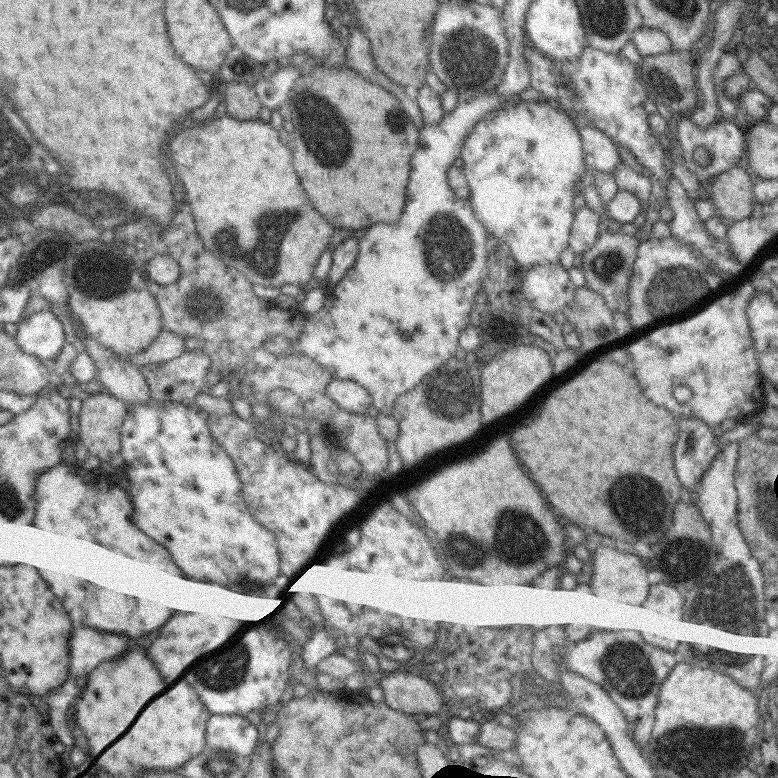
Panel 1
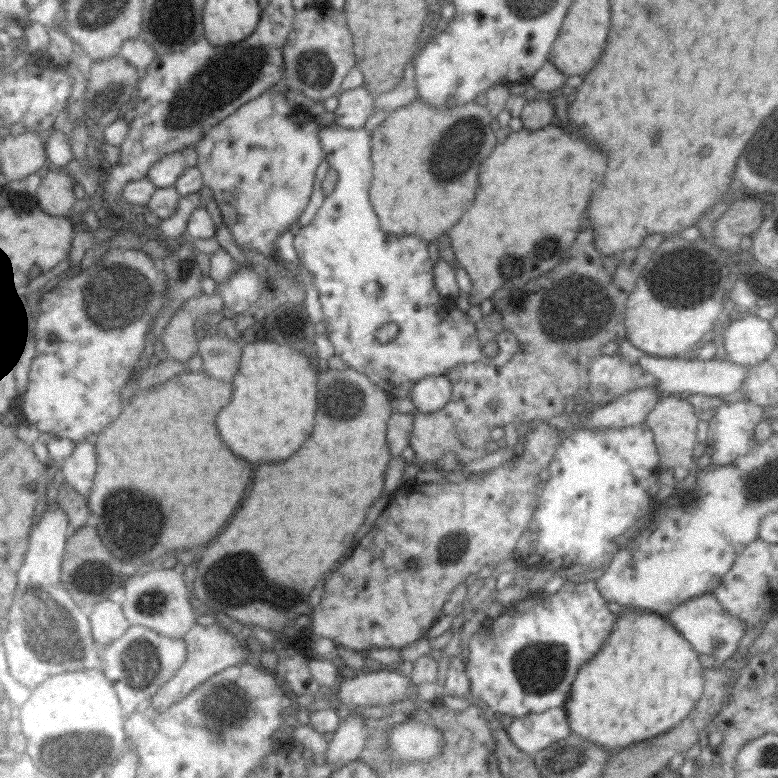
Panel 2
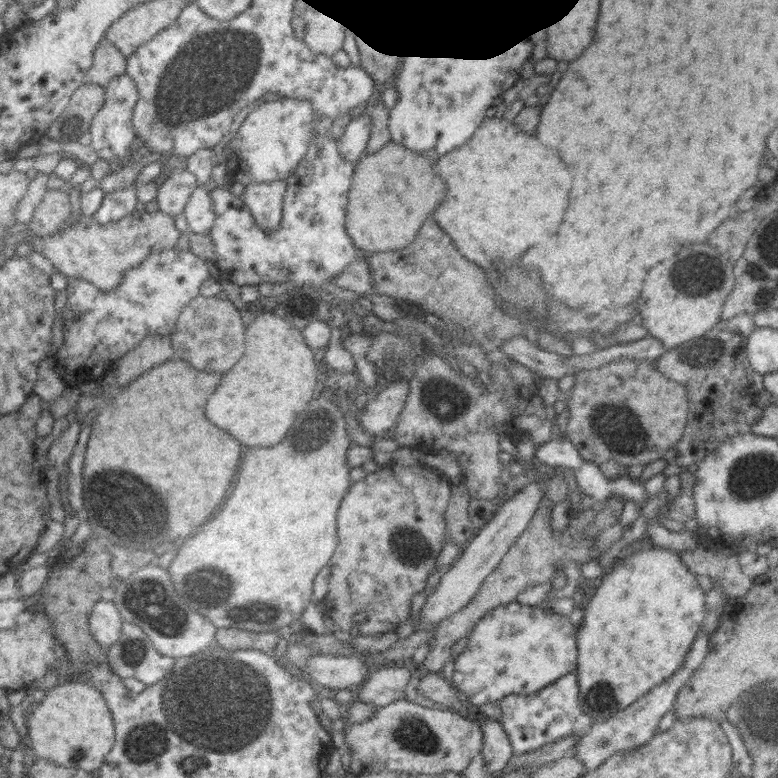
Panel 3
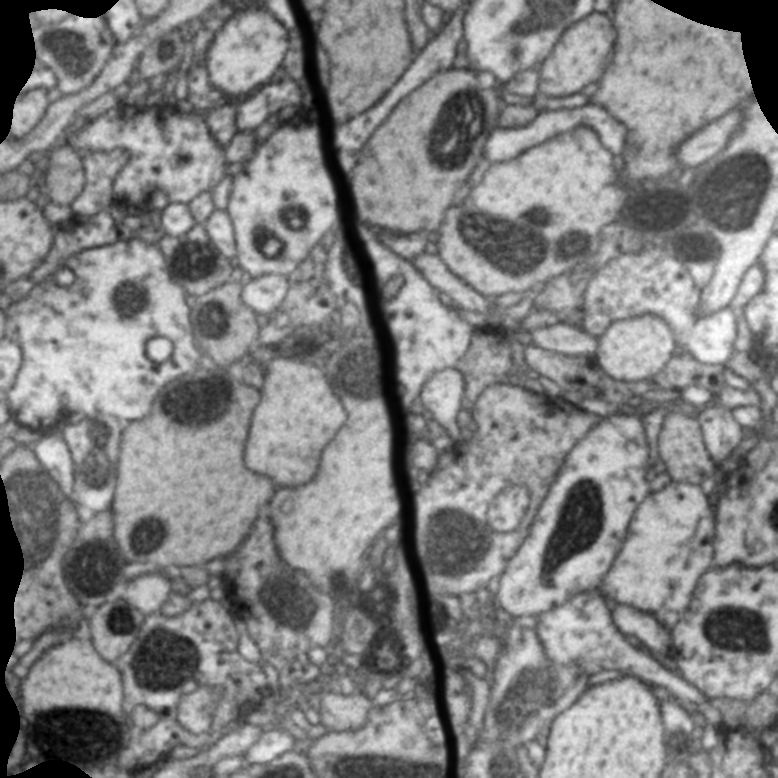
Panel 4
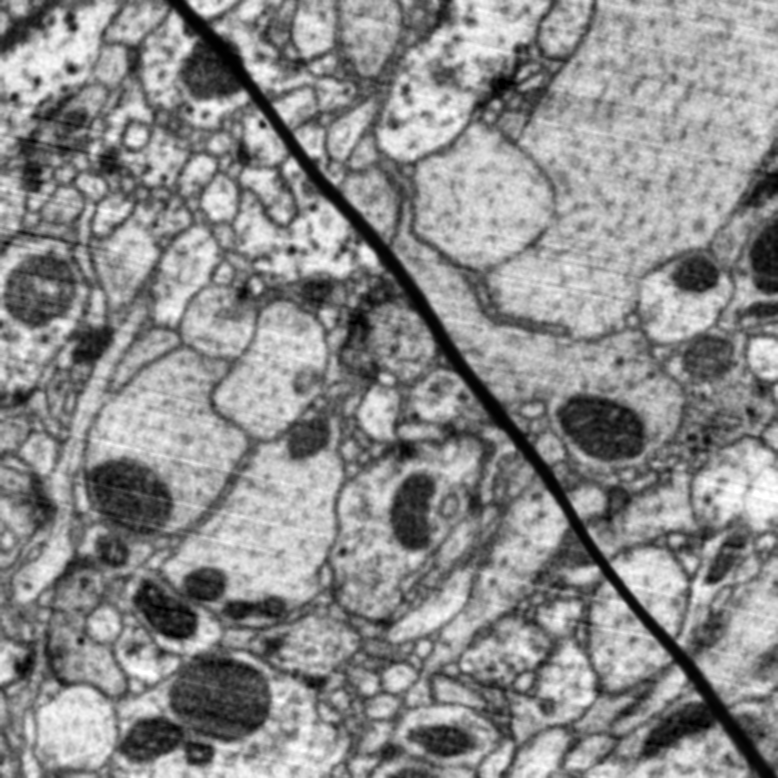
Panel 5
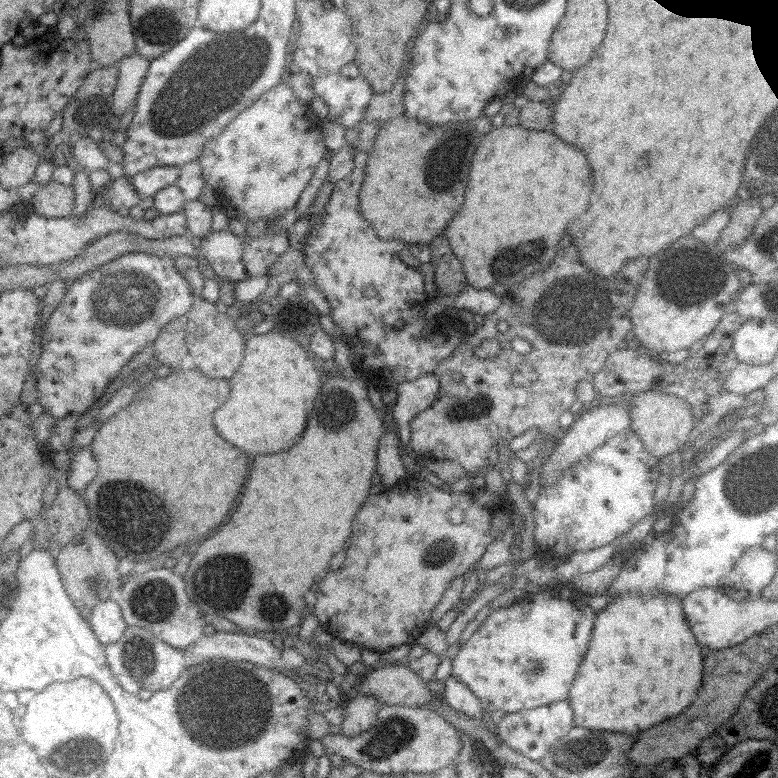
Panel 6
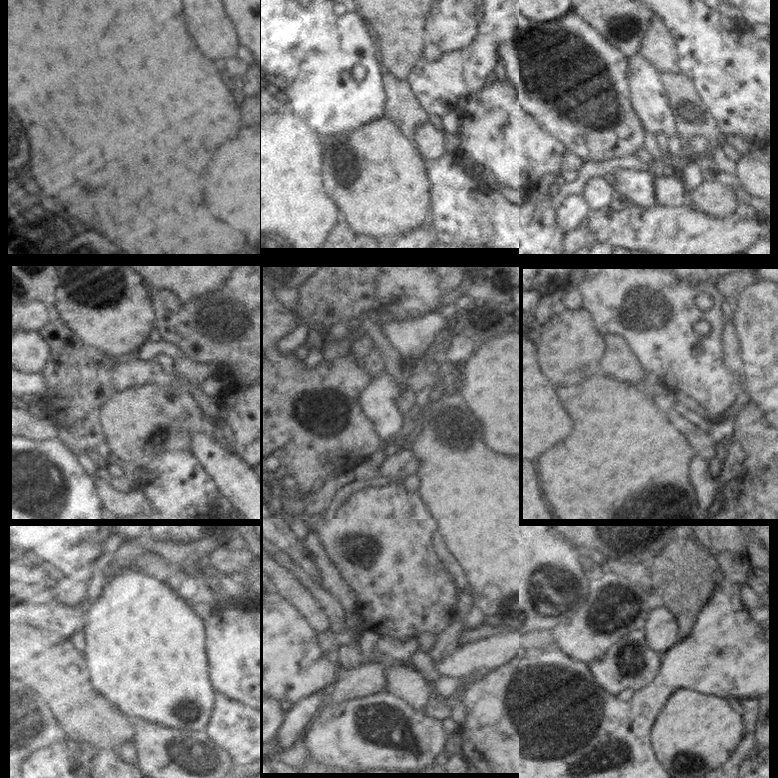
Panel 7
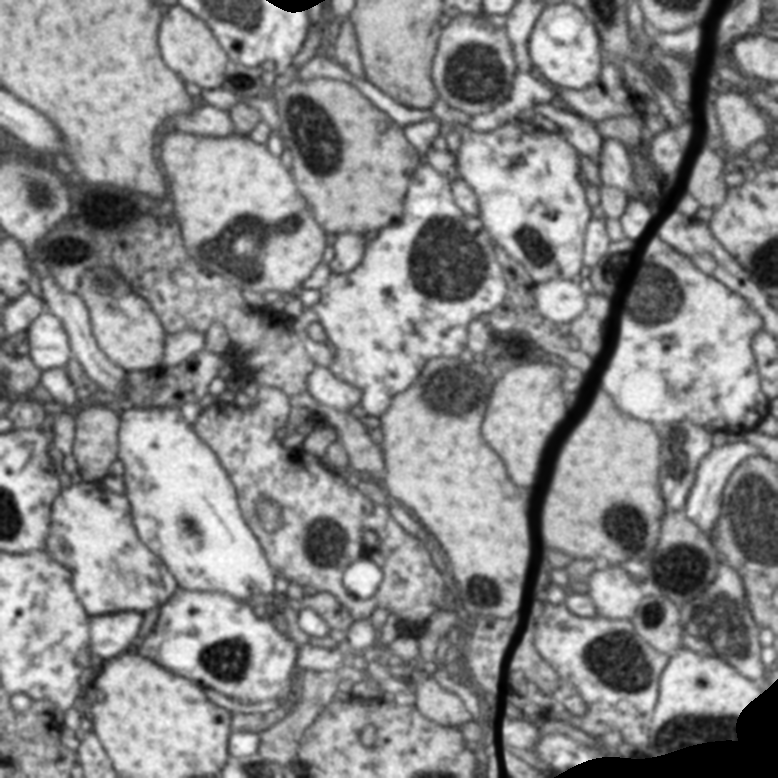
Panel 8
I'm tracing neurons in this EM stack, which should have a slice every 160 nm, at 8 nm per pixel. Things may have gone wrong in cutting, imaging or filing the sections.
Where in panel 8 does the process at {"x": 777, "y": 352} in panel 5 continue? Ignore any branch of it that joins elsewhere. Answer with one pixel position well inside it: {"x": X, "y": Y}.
{"x": 49, "y": 348}

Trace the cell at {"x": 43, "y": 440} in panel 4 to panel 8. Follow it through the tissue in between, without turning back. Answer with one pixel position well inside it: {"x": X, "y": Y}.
{"x": 704, "y": 508}

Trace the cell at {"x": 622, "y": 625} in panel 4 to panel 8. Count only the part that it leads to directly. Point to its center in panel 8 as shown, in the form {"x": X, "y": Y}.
{"x": 111, "y": 633}

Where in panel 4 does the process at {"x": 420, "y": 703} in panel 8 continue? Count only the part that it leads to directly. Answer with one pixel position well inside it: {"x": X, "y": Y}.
{"x": 338, "y": 713}

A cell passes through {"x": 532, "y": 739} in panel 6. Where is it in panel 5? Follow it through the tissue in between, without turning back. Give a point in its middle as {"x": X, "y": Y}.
{"x": 565, "y": 687}

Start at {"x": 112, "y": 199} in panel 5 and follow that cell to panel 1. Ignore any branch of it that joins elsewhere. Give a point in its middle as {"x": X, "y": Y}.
{"x": 600, "y": 152}

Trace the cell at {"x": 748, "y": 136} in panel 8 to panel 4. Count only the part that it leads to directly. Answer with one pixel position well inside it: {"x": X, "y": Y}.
{"x": 23, "y": 113}

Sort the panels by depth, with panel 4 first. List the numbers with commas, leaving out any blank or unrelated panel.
4, 8, 1, 2, 6, 7, 3, 5

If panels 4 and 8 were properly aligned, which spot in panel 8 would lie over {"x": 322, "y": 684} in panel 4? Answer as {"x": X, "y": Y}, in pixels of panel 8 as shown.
{"x": 485, "y": 691}

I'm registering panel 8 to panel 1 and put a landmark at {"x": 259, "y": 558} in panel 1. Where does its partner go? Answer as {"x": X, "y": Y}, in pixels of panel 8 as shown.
{"x": 255, "y": 557}

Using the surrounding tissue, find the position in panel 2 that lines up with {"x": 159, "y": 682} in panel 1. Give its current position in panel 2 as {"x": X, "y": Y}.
{"x": 622, "y": 659}

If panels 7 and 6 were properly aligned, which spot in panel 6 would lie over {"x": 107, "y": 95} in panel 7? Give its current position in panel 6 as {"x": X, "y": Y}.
{"x": 677, "y": 101}

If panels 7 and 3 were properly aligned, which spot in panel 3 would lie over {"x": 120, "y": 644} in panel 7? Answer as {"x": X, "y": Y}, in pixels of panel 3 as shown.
{"x": 667, "y": 637}

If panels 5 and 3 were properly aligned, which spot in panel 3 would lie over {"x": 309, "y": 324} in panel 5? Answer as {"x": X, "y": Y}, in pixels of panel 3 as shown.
{"x": 296, "y": 334}

